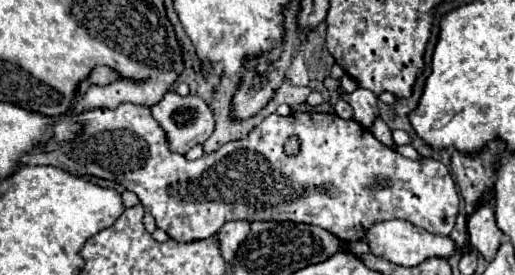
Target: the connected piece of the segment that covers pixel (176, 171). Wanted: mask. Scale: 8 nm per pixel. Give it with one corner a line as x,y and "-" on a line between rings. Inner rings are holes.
122,102
118,104
116,108
94,108
94,110
88,110
88,112
82,112
82,116
78,118
80,122
84,122
84,128
82,132
78,134
70,134
68,136
68,130
66,130
66,122
60,122
56,126
56,138
58,142
54,142
48,150
44,152
34,152
34,154
28,154
24,156
20,162
22,164
46,164
46,166
56,166
68,174
74,174
74,176
82,176
82,174
88,174
88,176
96,176
96,178
108,178
108,180
116,180
120,182
126,190
132,190
142,206
146,208
146,212
150,212
156,220
156,226
162,228
170,238
178,240
178,242
194,242
194,240
202,240
202,238
210,238
214,236
222,226
224,222
228,220
276,220
276,222
304,222
304,224
314,224
314,226
320,226
328,232
332,232
334,236
338,236
340,240
346,240
346,242
356,242
360,240
360,230
374,224
374,222
380,222
380,220
392,220
392,218
400,218
400,220
406,220
414,226
420,226
424,228
426,232
432,232
432,234
442,234
442,236
448,236
454,228
454,222
456,222
456,214
458,214
458,192
456,192
456,184
448,172
448,168
438,162
438,160
432,160
432,158
420,158
420,160
410,160
410,158
404,158
402,154
398,154
396,150
384,146
382,142
378,142
370,130
366,130
364,126
360,126
356,120
344,120
336,114
308,114
308,112
294,112
290,116
278,116
278,114
270,114
268,118
262,120
262,124
258,124
250,134
248,138
244,140
234,140
234,142
228,142
224,144
218,152
214,154
204,154
202,158
190,162
186,160
184,156
180,154
174,154
170,152
168,148
168,142
166,142
166,132
162,130
162,126
150,116
150,110
146,106
140,106
140,104
132,104
132,102
-
290,136
296,136
300,140
300,150
296,156
288,156
284,152
284,144
-
186,214
188,216
188,222
184,224
180,220
180,216

